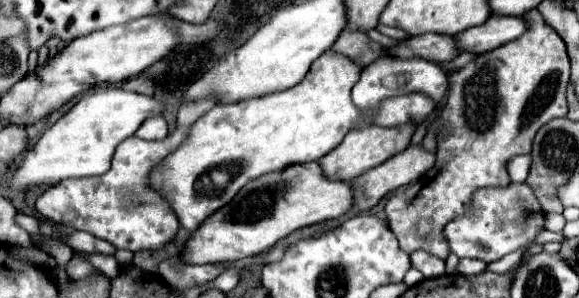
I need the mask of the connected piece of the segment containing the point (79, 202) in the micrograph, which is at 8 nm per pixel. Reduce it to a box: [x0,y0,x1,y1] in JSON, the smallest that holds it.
[37,98,217,252]

